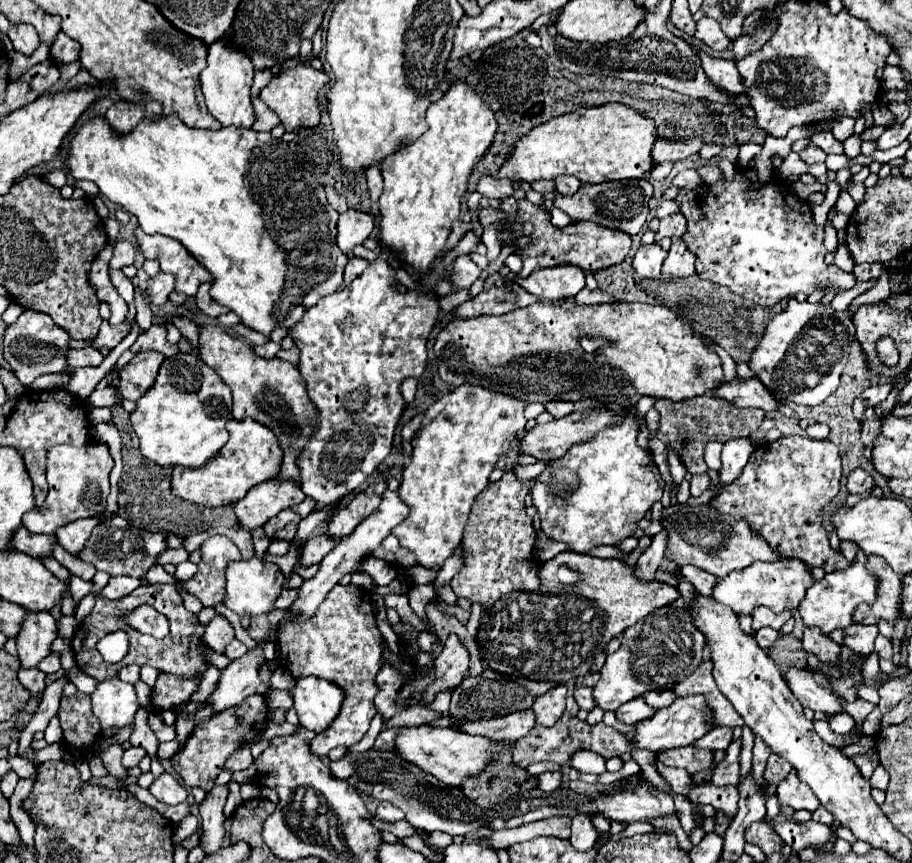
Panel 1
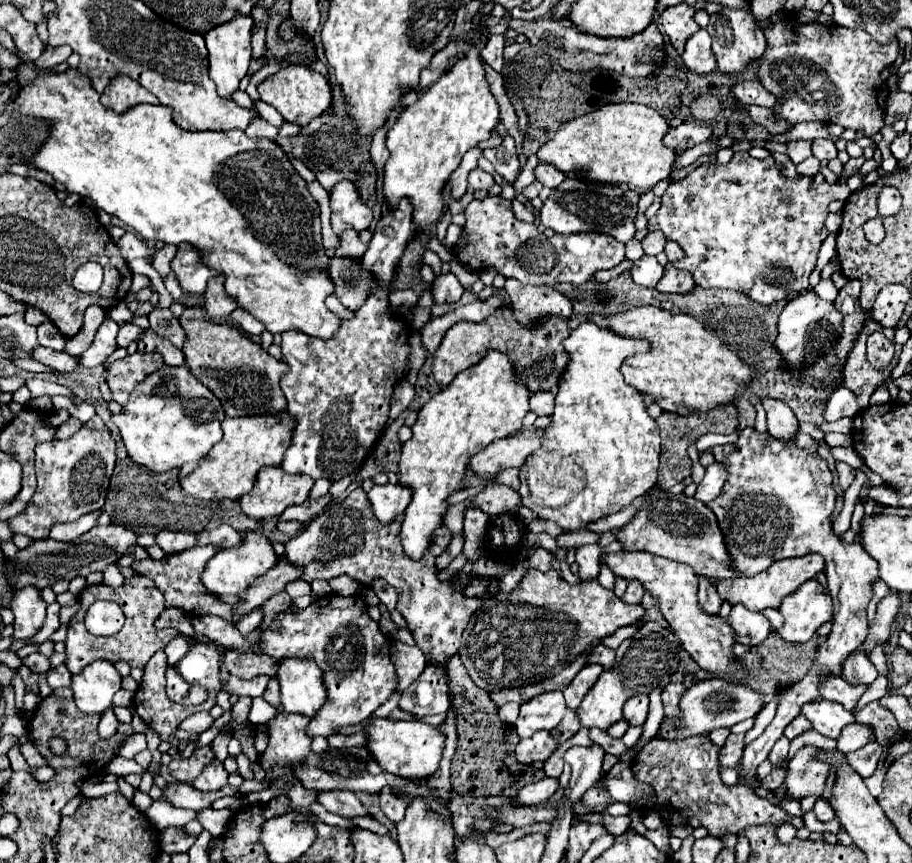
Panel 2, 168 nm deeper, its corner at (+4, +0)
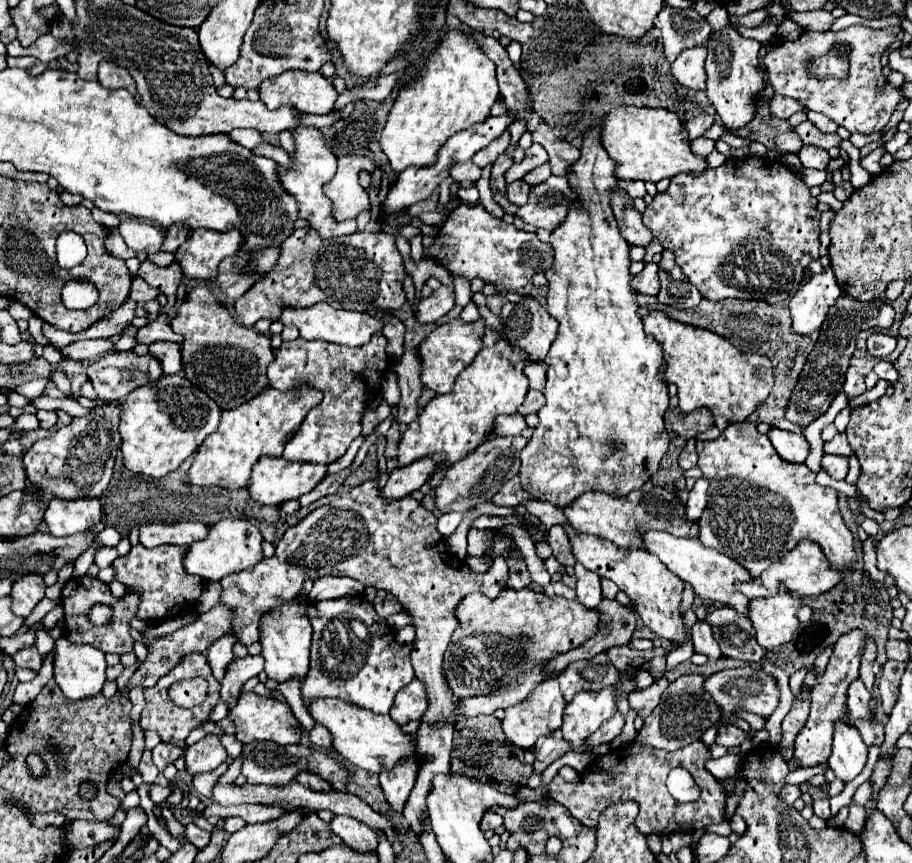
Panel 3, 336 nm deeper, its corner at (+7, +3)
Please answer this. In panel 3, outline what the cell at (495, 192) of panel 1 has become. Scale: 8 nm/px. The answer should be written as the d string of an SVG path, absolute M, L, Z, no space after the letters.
M461 162L453 166L453 170L449 170L449 176L455 182L477 182L481 176L481 168L475 166L473 162Z

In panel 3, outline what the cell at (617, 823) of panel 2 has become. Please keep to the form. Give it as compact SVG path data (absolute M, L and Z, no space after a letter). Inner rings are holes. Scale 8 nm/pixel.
M637 742L627 744L623 748L611 748L605 756L599 756L591 766L587 766L581 772L579 782L569 784L561 776L555 776L553 782L549 784L549 796L557 804L565 806L575 820L579 820L585 828L595 828L599 814L609 806L609 802L627 802L635 800L639 802L639 816L637 816L637 828L641 834L671 834L671 832L689 832L689 830L699 830L709 824L719 824L723 822L723 808L727 800L727 792L715 780L705 768L705 760L709 760L709 748L703 742L691 742L689 746L667 752L667 750L657 750L653 746L641 746ZM673 768L685 768L691 772L695 784L701 788L701 796L695 802L681 804L671 798L667 792L665 780L667 774Z

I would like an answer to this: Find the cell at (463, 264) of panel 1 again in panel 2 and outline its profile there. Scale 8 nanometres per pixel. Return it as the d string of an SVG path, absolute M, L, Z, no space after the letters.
M446 273L446 275L440 275L438 279L434 279L432 293L434 293L434 301L438 305L456 303L462 297L464 287L460 285L460 281L458 281L458 277L454 273Z

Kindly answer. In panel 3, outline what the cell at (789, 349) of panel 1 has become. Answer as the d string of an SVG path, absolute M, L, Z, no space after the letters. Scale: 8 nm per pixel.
M827 266L823 274L813 276L791 298L789 310L793 316L793 330L805 336L821 328L827 316L827 310L837 302L839 294L841 294L841 288L837 286L831 266Z

